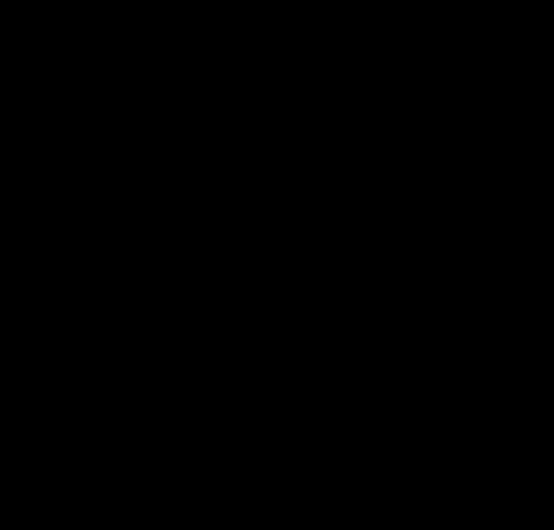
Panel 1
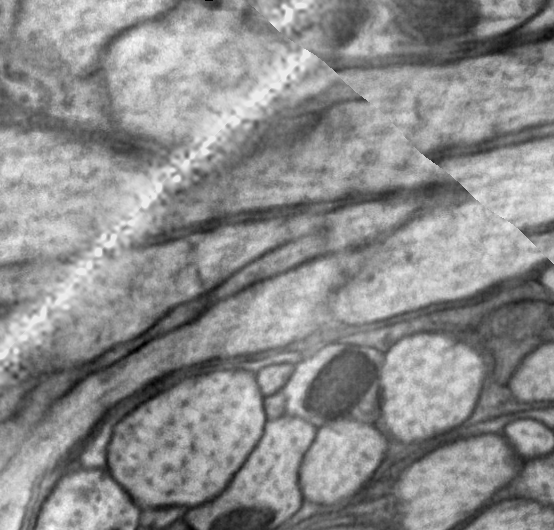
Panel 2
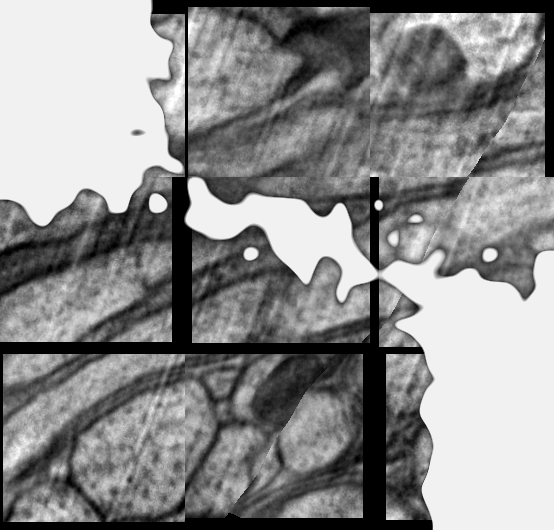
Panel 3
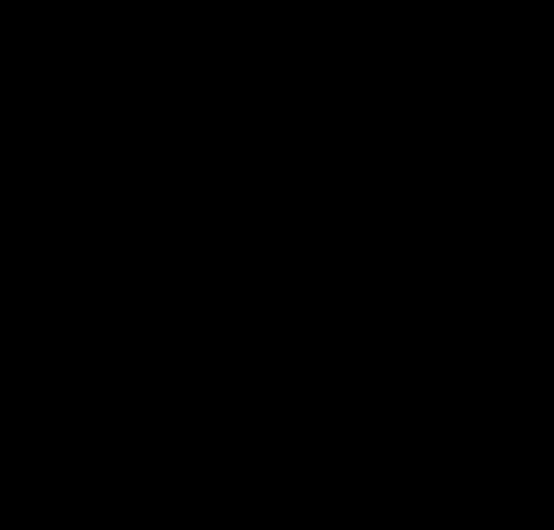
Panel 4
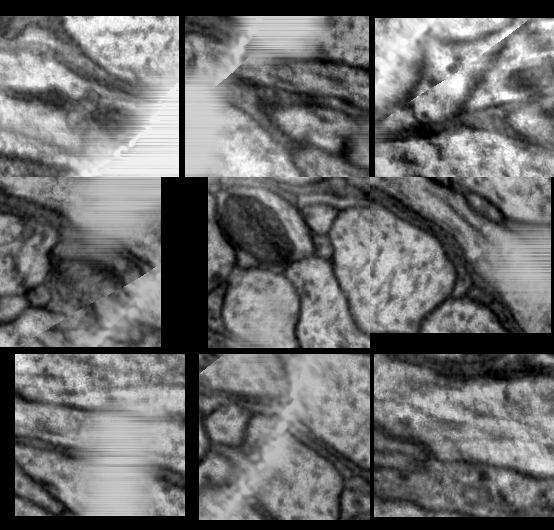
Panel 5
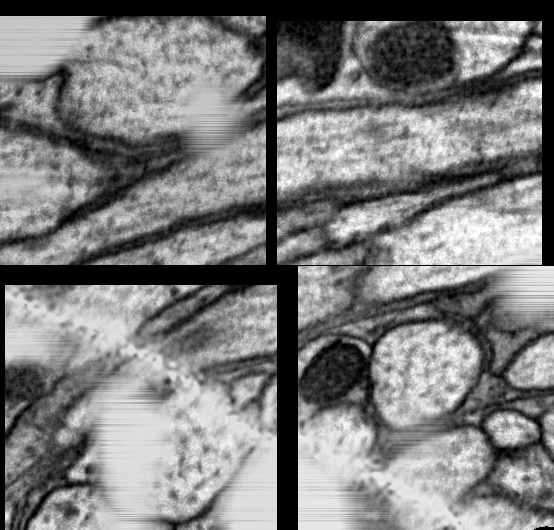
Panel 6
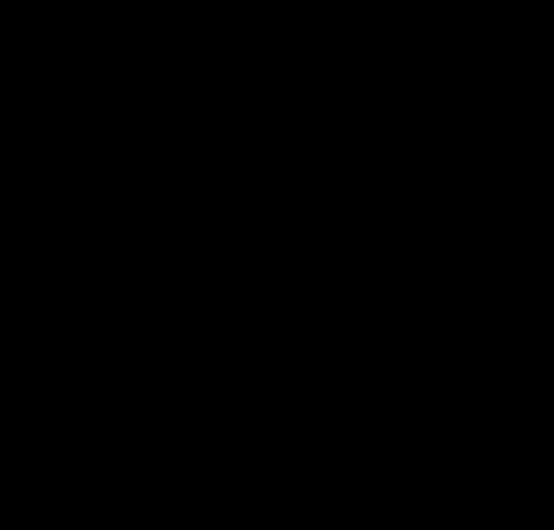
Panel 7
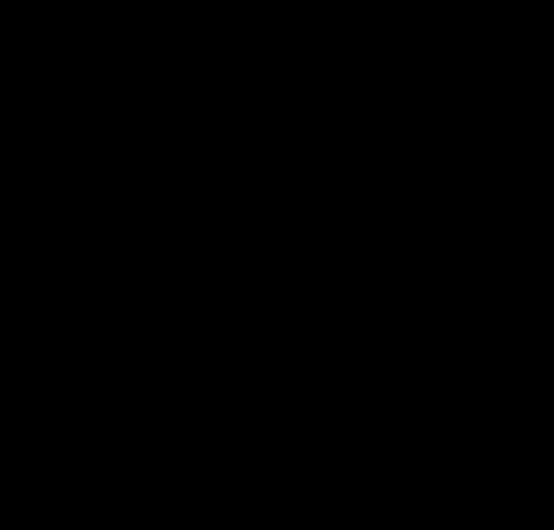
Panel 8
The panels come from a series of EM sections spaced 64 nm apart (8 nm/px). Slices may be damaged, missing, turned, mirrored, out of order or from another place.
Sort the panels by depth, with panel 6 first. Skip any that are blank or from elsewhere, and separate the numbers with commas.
6, 2, 3, 5

